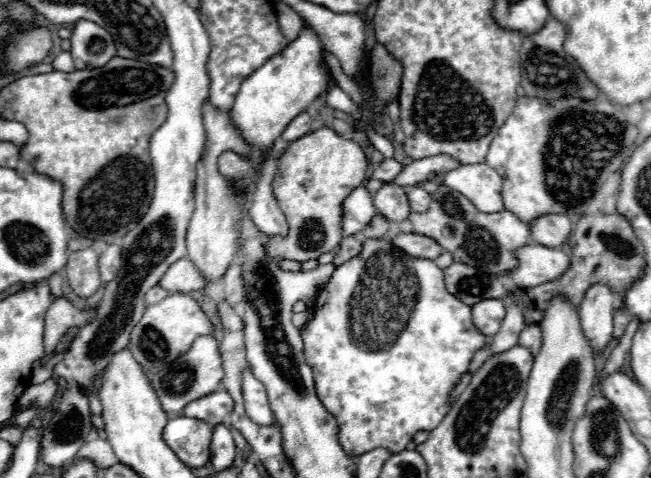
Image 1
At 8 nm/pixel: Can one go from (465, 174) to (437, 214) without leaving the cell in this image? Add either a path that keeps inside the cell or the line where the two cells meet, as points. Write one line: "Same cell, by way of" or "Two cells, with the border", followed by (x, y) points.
Two cells, with the border (441, 182), (446, 187), (450, 187), (450, 189), (458, 191), (458, 193), (467, 197), (484, 213), (497, 213), (505, 208)

